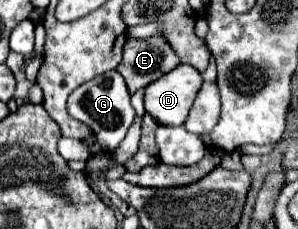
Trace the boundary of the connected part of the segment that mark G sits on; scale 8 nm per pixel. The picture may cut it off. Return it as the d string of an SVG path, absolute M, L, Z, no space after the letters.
M109 70L105 74L95 76L93 80L85 82L85 84L77 86L67 98L67 112L75 120L85 122L89 128L93 128L95 138L103 150L113 150L115 146L119 146L119 142L125 138L125 134L135 118L135 110L129 104L129 92L127 92L125 80L117 70Z

